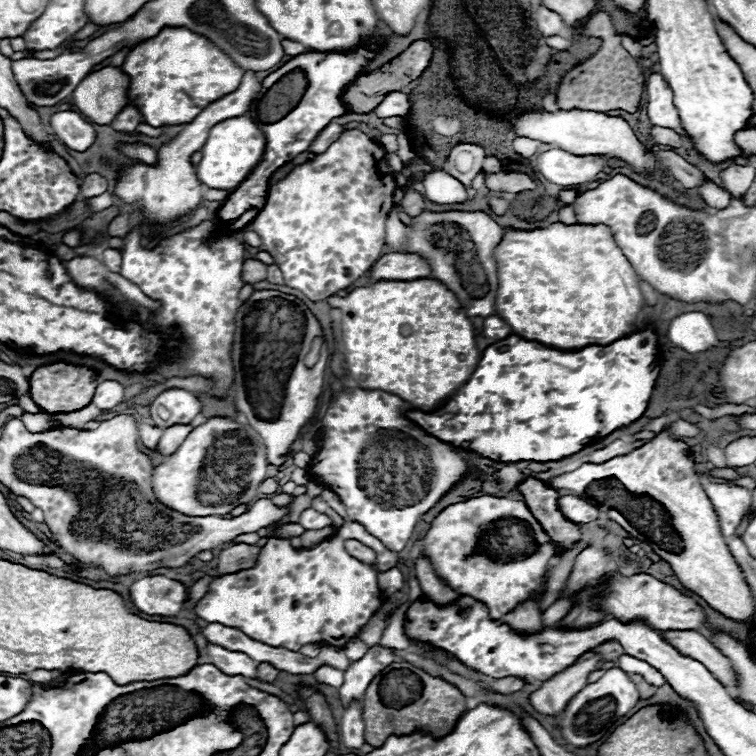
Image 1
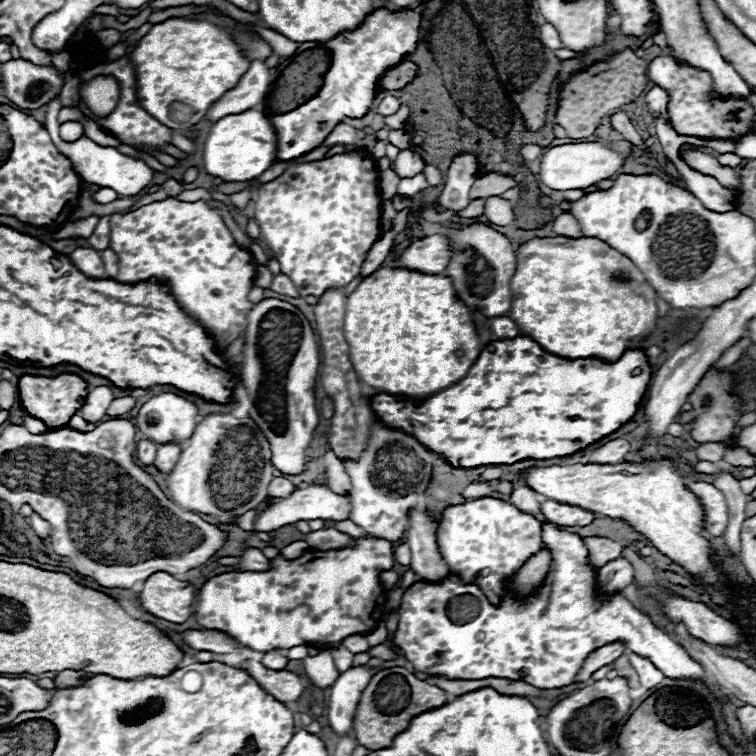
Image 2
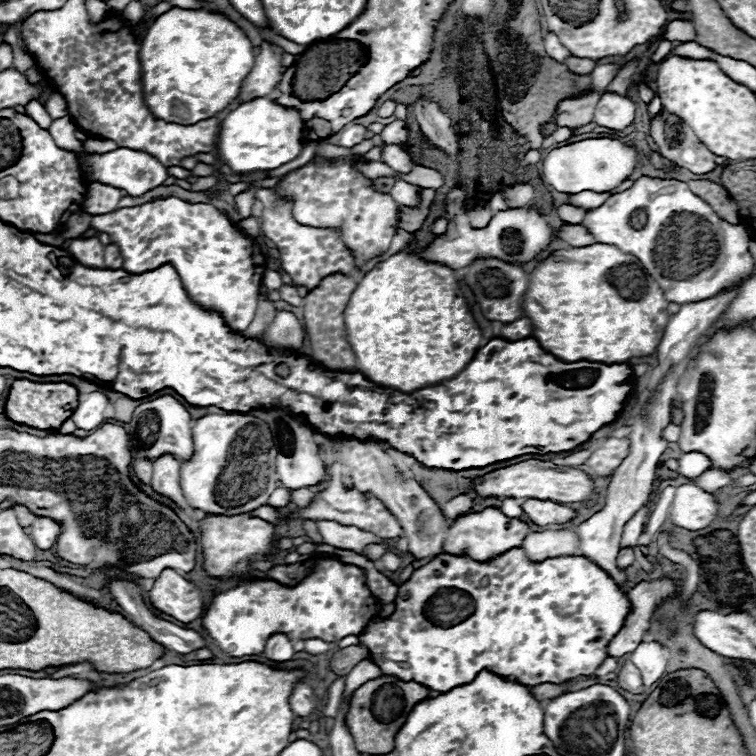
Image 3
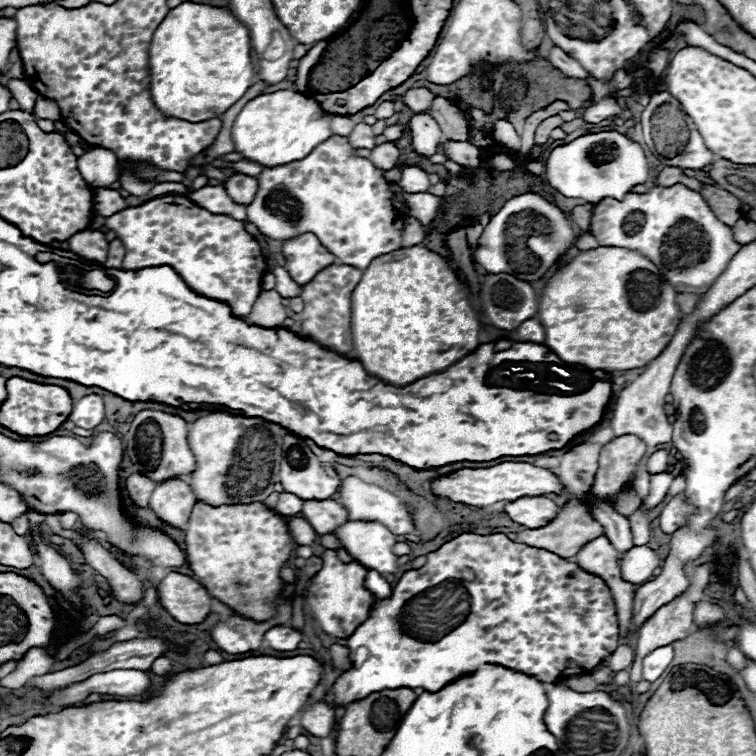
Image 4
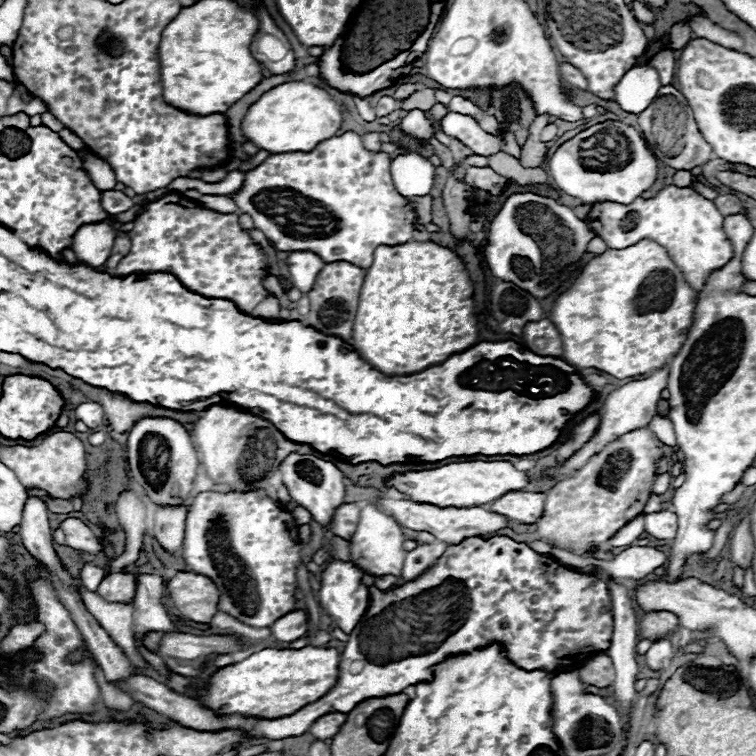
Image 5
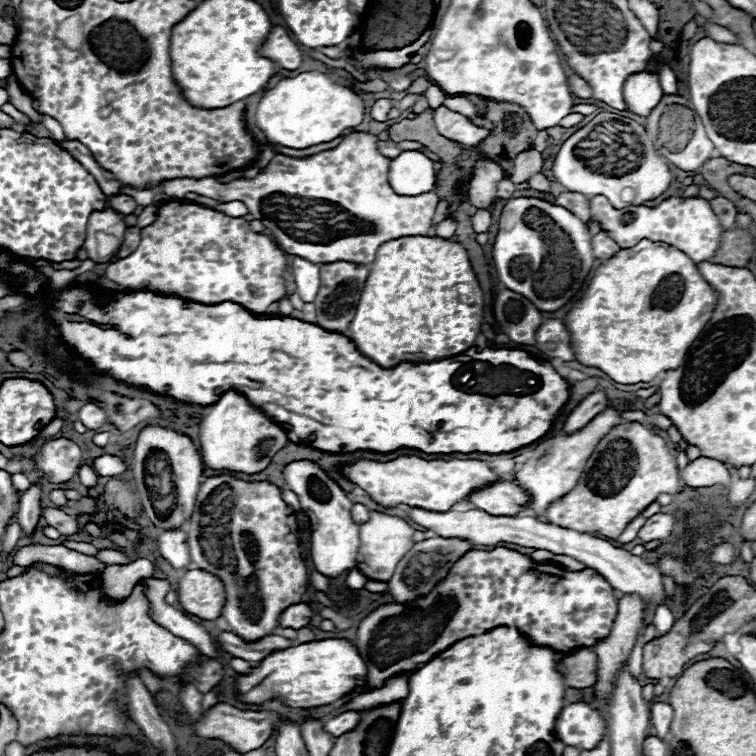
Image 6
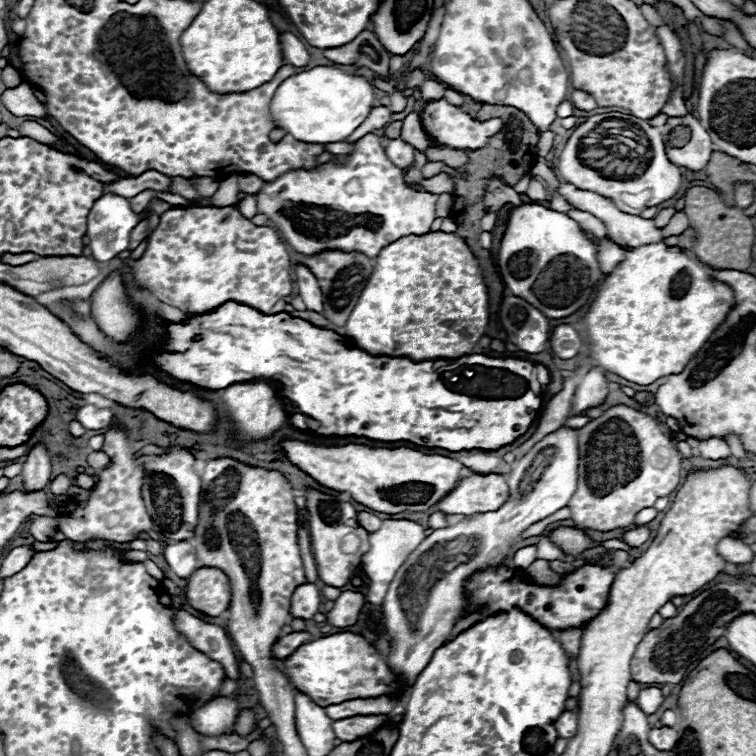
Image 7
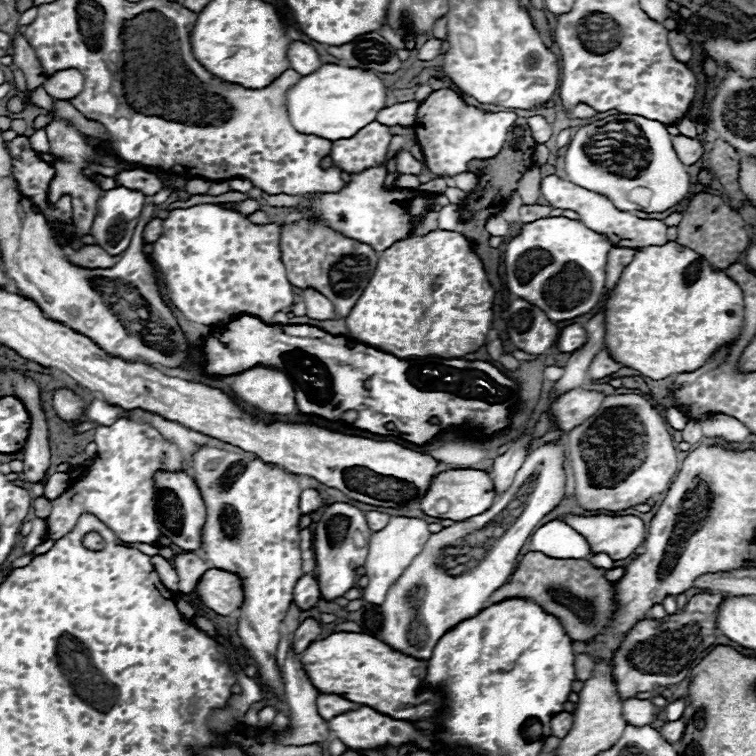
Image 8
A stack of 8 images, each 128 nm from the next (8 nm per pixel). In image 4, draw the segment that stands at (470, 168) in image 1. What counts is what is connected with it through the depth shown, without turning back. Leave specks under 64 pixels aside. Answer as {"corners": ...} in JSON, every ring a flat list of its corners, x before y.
{"corners":[[526,192,516,198,510,198,499,212,492,216,482,236,478,238,474,260,492,274,506,272,526,282,534,282,564,258,564,252,572,246,574,238,576,234,568,222,566,212,544,200,540,194]]}

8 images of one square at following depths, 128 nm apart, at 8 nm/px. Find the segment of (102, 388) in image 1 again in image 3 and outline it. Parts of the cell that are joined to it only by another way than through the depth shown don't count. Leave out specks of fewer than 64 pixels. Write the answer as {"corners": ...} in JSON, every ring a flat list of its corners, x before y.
{"corners":[[102,392,82,394,78,400,78,410,74,410,72,420,80,430,94,430,104,422,104,410,110,404,108,396]]}

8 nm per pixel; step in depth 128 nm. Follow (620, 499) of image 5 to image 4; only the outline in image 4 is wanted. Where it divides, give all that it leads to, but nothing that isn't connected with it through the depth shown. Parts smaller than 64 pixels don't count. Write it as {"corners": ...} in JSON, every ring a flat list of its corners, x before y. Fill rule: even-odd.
{"corners":[[634,434,618,436,602,446,592,492,606,500,612,500,624,484,632,482,636,464,644,452,646,444],[572,500,566,508,560,508,558,516,546,526,532,530,526,528,518,532,518,542,532,548,548,550,560,558,570,558,598,534,604,534,602,524,594,520,582,504]]}

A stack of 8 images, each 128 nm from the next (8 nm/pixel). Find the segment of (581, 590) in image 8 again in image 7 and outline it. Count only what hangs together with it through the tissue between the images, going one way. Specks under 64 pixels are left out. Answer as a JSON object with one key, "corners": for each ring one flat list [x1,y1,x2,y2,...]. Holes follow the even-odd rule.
{"corners":[[534,560,526,570,524,570,526,578,530,578,530,582,534,584,554,584,560,582,566,574,556,574,548,568,546,560],[566,630,562,634,556,634,558,642,566,650,568,658,578,658,578,642,582,638,582,630]]}

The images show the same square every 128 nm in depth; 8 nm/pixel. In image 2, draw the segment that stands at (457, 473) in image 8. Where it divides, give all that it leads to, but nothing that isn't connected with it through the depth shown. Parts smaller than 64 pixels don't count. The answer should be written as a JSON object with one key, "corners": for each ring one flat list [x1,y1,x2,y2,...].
{"corners":[[554,500,542,502,542,516,548,522,554,522,558,526,586,526,594,520,594,512,582,510,580,506,554,502]]}

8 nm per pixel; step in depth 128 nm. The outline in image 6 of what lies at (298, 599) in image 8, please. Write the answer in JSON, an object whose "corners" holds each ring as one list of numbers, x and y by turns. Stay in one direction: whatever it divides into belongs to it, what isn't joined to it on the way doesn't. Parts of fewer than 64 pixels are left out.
{"corners":[[300,602,298,606,290,606,290,610,284,610,282,616,280,616,280,626,282,628,294,628,294,630,300,630,304,626,310,624,310,618,312,618,312,610,308,604]]}

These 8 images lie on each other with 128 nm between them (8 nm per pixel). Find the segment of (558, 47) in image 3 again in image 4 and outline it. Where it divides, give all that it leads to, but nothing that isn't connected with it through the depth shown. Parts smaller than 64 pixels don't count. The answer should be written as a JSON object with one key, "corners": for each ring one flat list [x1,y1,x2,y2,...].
{"corners":[[552,46,550,54,548,54,548,60,552,62,554,68,558,68,560,72,564,72,566,76,572,76,572,78,586,78,586,70,580,66,580,62,576,62,574,58,570,58,562,48,558,46]]}

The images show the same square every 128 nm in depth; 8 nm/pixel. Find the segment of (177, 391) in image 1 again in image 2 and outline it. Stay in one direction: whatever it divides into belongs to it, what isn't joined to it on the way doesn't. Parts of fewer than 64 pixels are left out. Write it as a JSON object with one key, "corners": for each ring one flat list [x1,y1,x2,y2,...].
{"corners":[[166,392,142,404,136,416,136,442,154,438,154,442,184,442,196,428,198,408,194,402]]}

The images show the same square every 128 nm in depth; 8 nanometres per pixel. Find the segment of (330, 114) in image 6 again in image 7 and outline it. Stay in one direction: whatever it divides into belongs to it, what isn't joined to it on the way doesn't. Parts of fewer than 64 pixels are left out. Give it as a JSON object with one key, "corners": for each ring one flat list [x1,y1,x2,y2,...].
{"corners":[[316,66,286,78,278,86,270,102,270,116,276,128,286,130,300,142,330,144,350,136,370,114,372,102,374,88,366,78,350,76,330,66]]}

